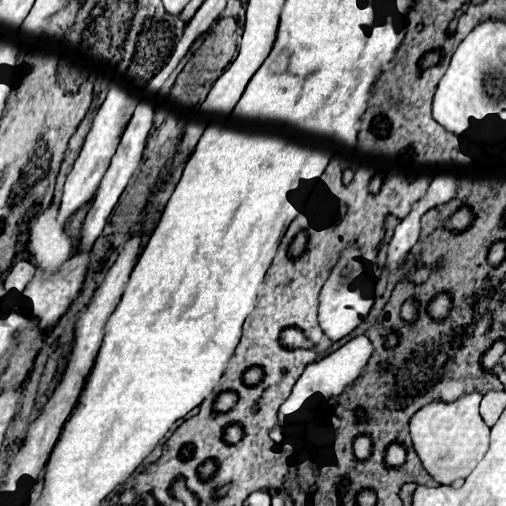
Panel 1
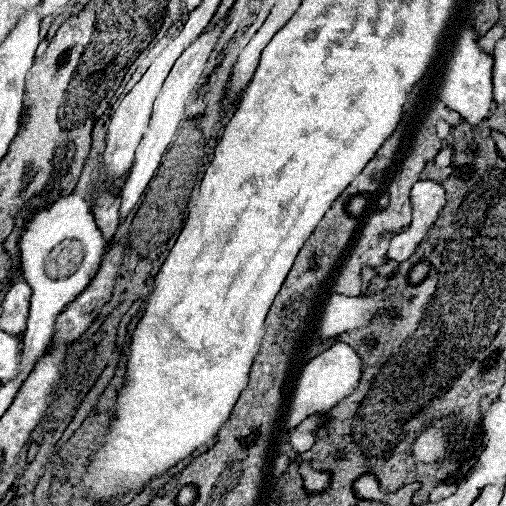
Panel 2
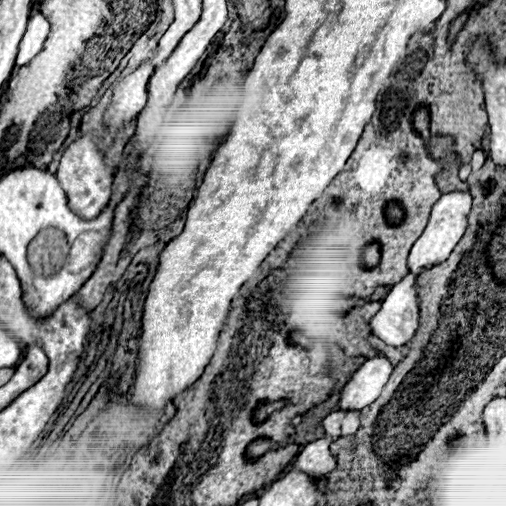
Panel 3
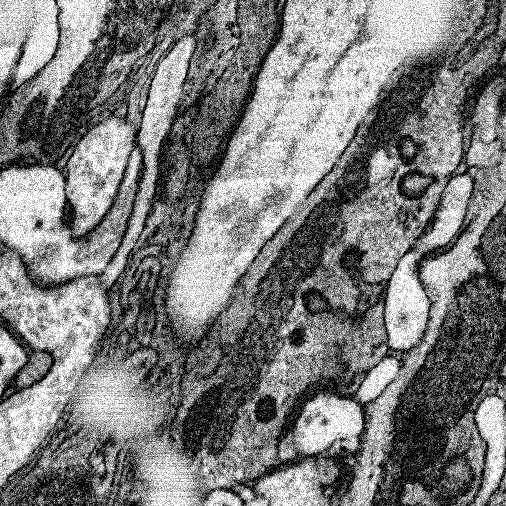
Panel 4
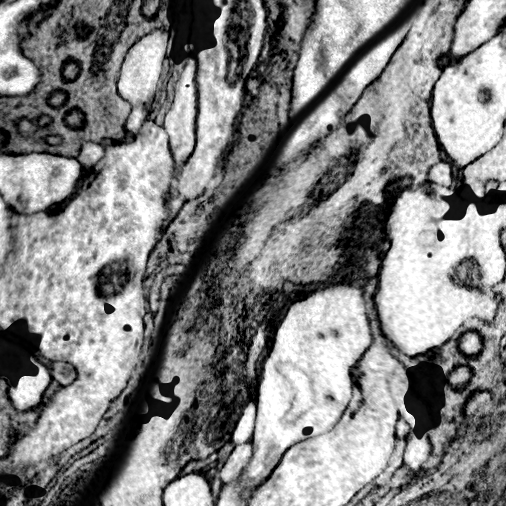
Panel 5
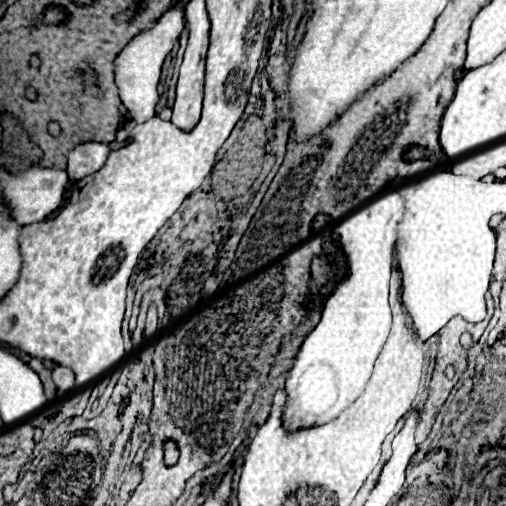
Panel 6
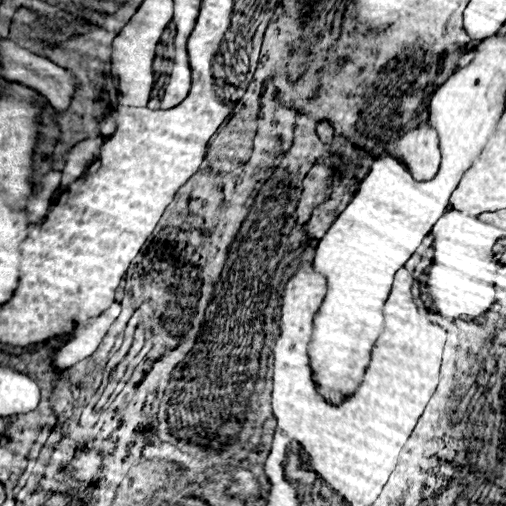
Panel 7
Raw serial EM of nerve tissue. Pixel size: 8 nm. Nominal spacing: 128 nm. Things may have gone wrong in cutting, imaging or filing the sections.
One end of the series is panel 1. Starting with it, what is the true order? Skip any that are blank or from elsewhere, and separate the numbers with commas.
1, 2, 3, 4, 5, 6, 7

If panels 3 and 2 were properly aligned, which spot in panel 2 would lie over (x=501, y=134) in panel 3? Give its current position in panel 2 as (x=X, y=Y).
(x=476, y=128)

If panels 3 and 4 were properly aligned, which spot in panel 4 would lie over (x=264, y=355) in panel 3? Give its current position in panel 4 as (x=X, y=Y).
(x=268, y=356)

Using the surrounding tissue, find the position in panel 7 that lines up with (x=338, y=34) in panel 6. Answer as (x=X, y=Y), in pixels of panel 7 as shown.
(x=339, y=12)

